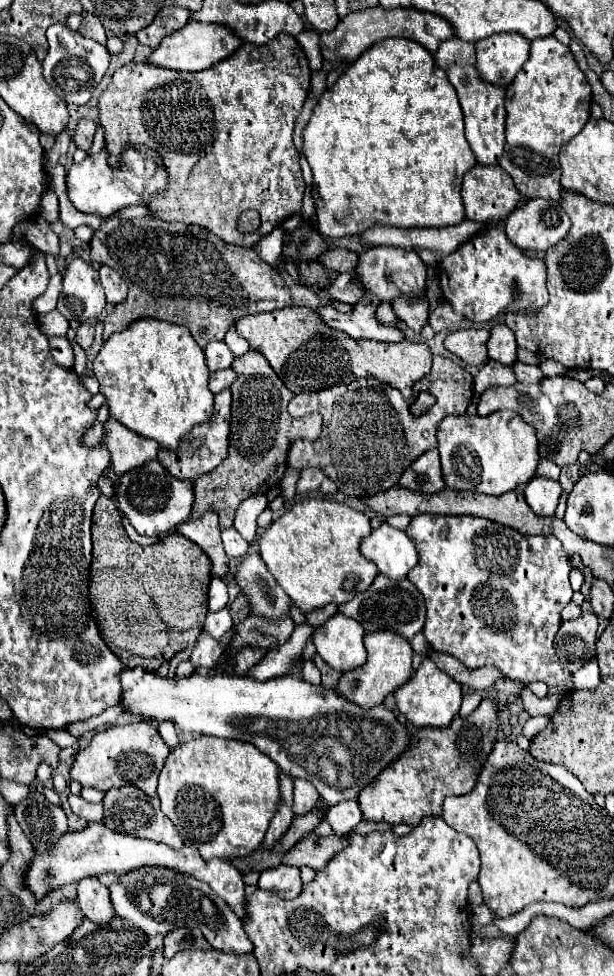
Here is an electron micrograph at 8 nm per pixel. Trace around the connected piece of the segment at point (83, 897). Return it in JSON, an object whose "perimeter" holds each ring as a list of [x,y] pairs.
{"perimeter":[[[85,877],[77,885],[77,903],[87,919],[93,923],[109,923],[113,913],[109,891],[97,881],[97,877]]]}

